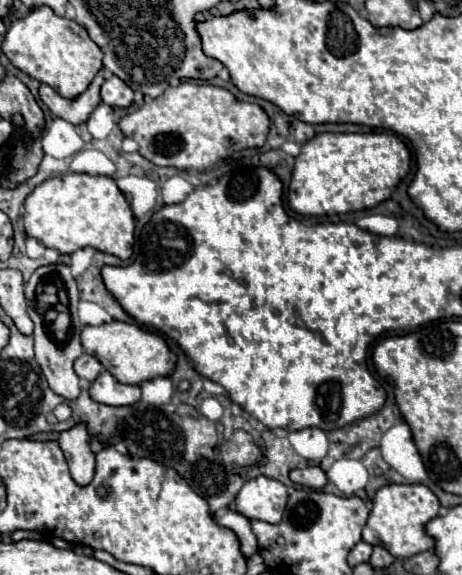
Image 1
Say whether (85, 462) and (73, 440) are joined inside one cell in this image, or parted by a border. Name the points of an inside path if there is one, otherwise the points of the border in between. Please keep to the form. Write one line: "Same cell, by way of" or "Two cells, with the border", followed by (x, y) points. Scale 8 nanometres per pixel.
Same cell, by way of (82, 451)

